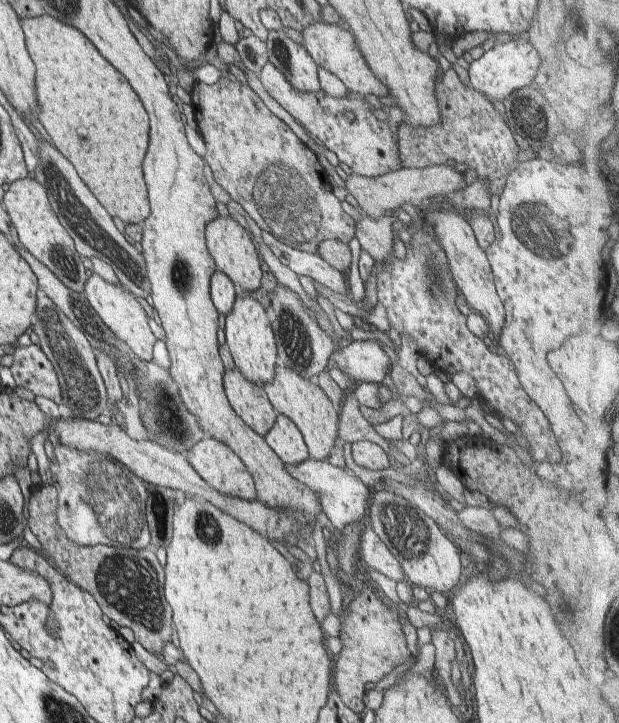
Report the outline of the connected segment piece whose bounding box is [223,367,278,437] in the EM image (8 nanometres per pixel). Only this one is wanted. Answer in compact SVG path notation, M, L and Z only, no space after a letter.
M238 367L225 371L223 385L234 412L254 432L264 437L276 422L278 412L268 400L262 385L251 383Z

